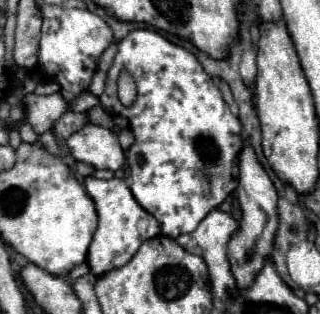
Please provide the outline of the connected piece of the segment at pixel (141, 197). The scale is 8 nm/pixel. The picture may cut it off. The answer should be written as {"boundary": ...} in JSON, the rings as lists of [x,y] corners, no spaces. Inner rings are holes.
{"boundary":[[[151,29],[131,31],[117,43],[117,55],[111,69],[107,71],[105,91],[101,93],[99,101],[111,115],[121,115],[129,121],[129,129],[135,137],[131,149],[127,151],[127,163],[131,169],[129,189],[133,191],[139,205],[161,223],[163,235],[175,239],[181,233],[195,231],[199,221],[211,209],[219,207],[231,191],[235,191],[239,175],[237,157],[243,149],[241,121],[229,111],[213,79],[203,71],[201,63],[187,49],[169,43],[165,37]],[[121,71],[129,71],[137,85],[137,99],[129,107],[125,107],[117,97],[117,77]],[[137,155],[145,157],[145,165],[139,165],[135,161]],[[183,167],[193,167],[195,173],[183,175]]]}

